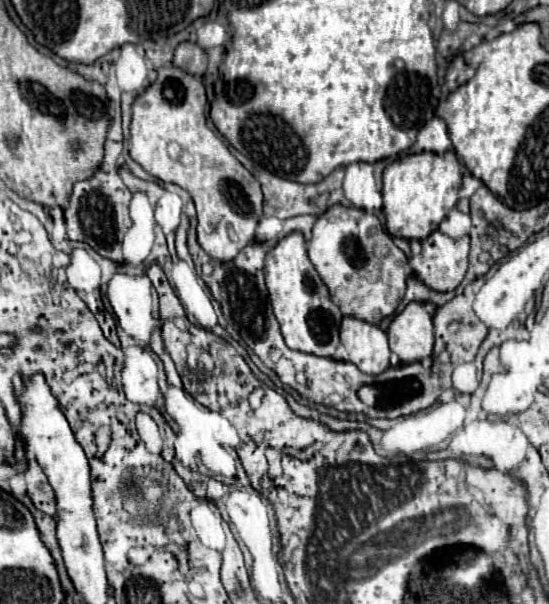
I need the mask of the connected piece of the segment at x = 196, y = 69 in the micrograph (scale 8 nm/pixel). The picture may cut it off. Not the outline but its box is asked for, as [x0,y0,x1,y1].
[174,42,206,78]

